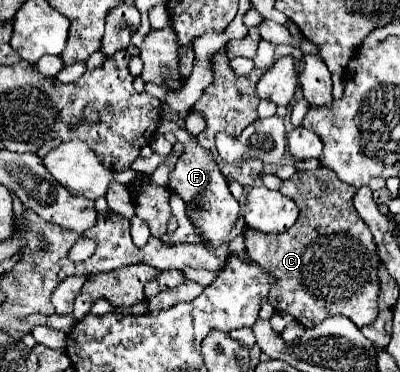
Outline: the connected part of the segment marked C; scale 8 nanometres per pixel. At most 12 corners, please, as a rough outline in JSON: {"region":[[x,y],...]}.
{"region":[[321,166],[285,180],[301,210],[249,230],[273,308],[307,328],[379,314],[379,256],[355,188]]}

